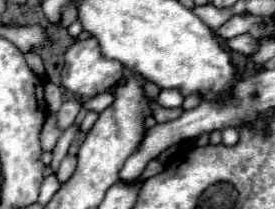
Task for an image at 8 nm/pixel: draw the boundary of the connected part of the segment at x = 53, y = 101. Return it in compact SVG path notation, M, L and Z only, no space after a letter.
M46 82L44 84L44 98L48 102L50 114L54 114L62 106L62 88L56 86L56 84L52 84L52 82Z

